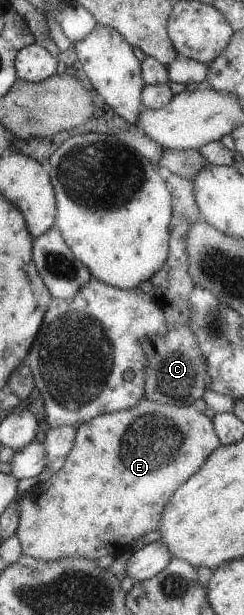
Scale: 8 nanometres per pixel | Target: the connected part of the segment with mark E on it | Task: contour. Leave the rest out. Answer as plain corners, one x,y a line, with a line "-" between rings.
140,400
137,406
133,408
97,415
77,427
74,445
71,452
67,455
65,464
57,472
51,474
49,478
39,480
31,489
25,491
22,494
22,499
18,503
20,521
16,534
20,538
23,555
32,556
37,560
52,561
59,560
59,558
63,557
78,556
99,559
101,556
107,554
114,554
117,558
125,552
131,551
131,544
133,542
139,541
140,538
148,532
160,528
162,512
165,510
165,505
169,502
173,493
186,480
189,480
191,476
201,468
201,465
207,460
207,457
221,445
213,428
212,420
209,419
205,413
197,410
194,404
173,406
159,404
159,402
151,402
151,400

